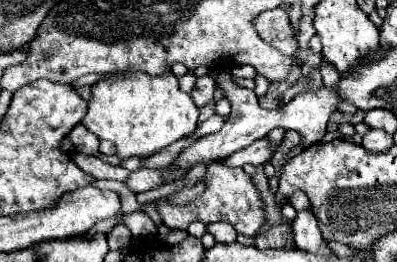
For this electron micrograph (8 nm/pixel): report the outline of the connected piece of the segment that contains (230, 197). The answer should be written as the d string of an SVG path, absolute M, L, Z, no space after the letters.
M210 163L206 171L206 191L200 195L196 201L176 207L170 203L158 203L158 213L164 221L166 227L170 229L186 229L192 221L202 221L202 223L214 223L214 221L228 221L234 225L234 229L242 235L254 237L258 229L264 225L264 209L262 209L262 199L260 193L256 191L252 179L244 173L240 167L226 167L222 163Z

